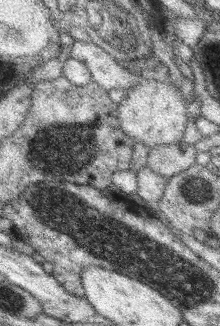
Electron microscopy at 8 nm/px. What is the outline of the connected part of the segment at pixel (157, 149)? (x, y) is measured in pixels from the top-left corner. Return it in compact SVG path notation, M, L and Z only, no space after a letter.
M182 141L177 144L153 146L147 153L147 169L167 181L171 176L189 169L195 162L198 147Z

